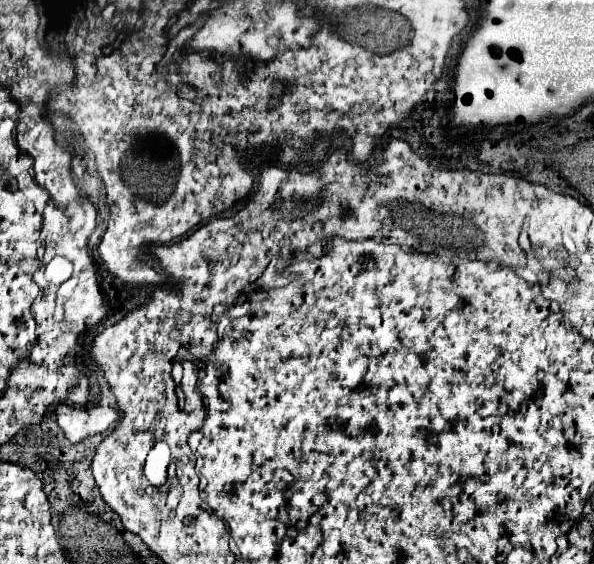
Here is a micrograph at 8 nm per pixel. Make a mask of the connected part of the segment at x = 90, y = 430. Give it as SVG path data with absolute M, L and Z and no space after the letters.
M58 404L54 414L64 438L70 444L78 444L88 436L102 434L118 420L118 412L110 406L74 408L68 404Z

